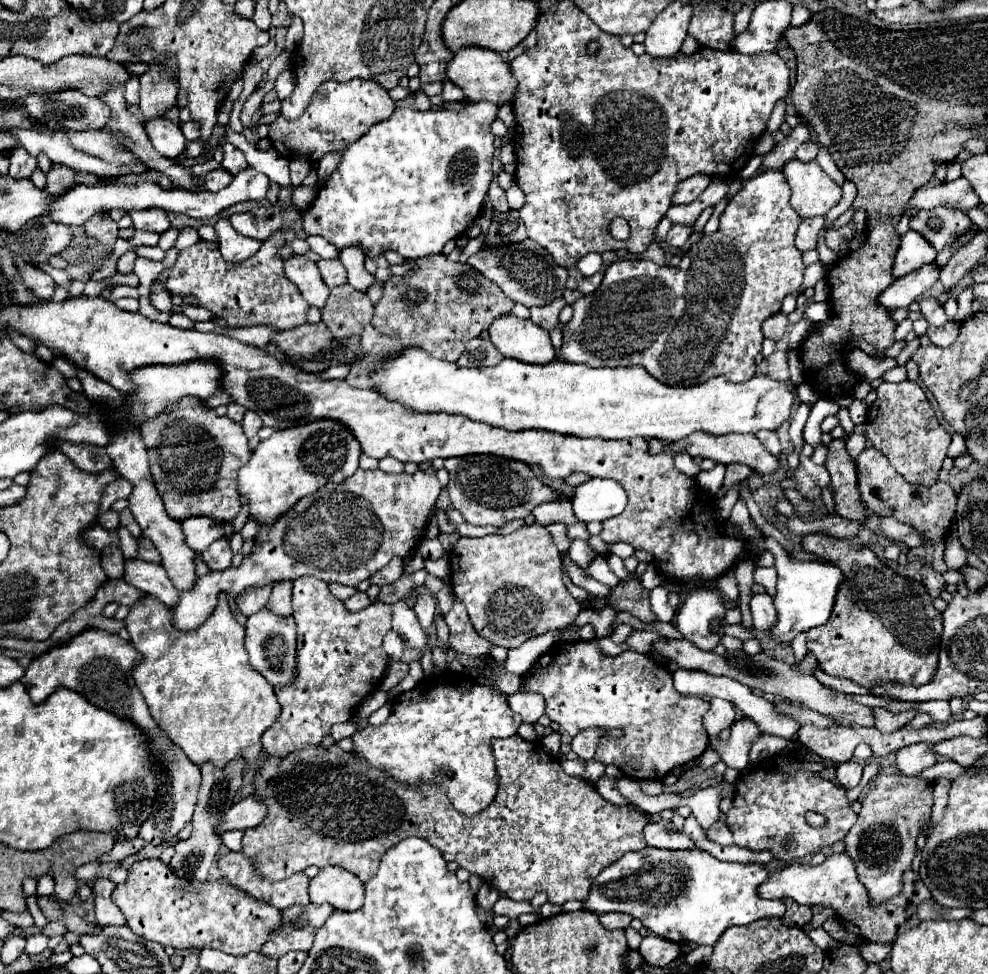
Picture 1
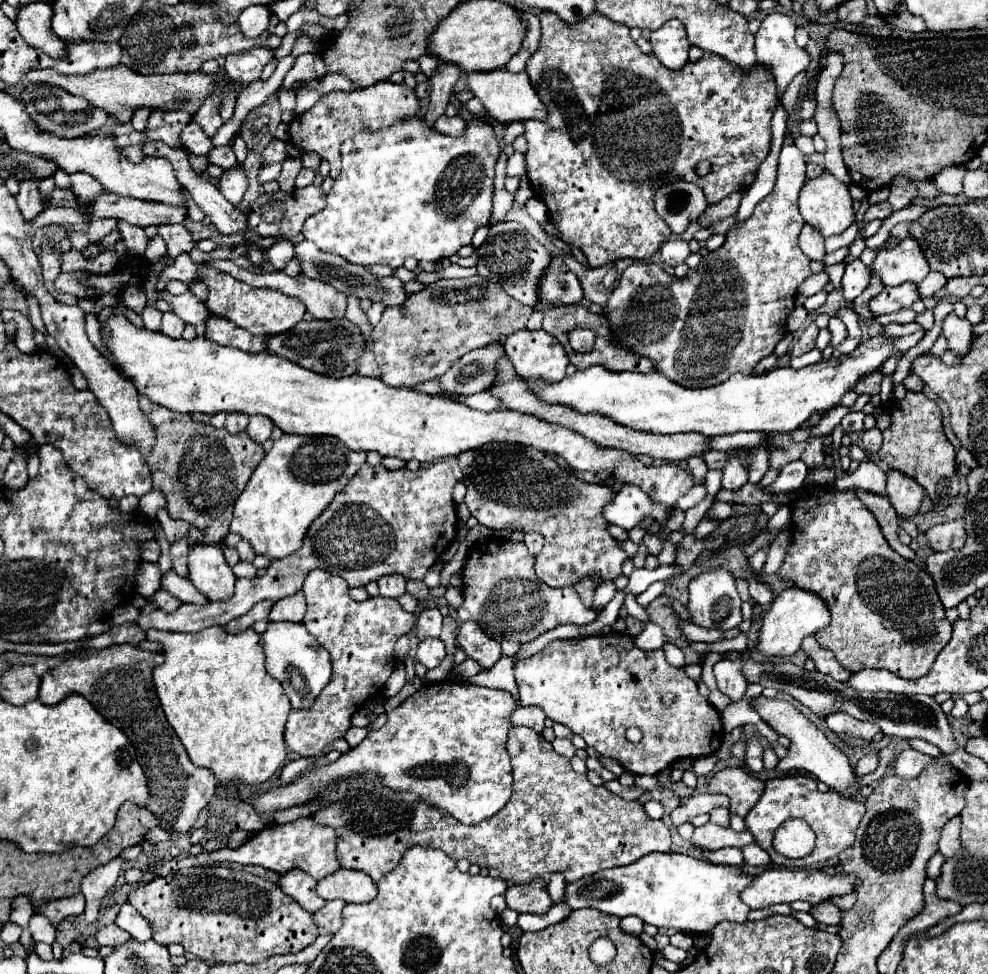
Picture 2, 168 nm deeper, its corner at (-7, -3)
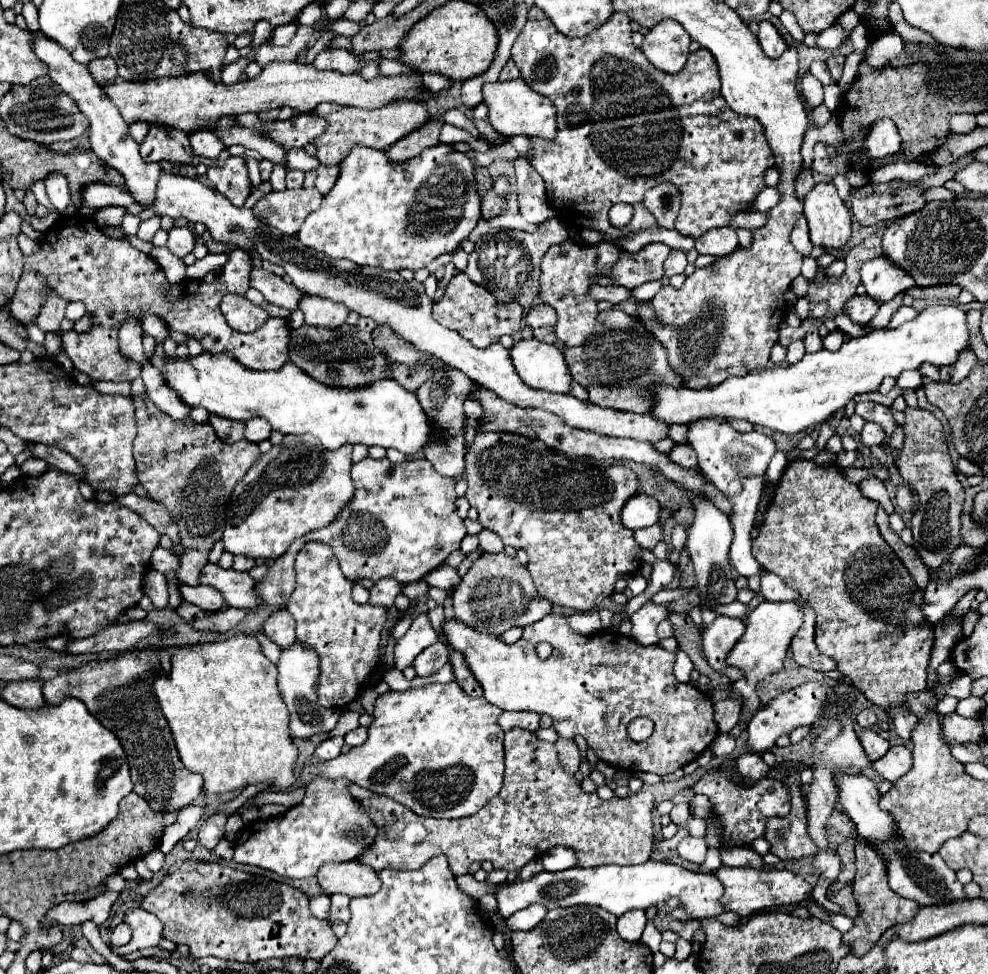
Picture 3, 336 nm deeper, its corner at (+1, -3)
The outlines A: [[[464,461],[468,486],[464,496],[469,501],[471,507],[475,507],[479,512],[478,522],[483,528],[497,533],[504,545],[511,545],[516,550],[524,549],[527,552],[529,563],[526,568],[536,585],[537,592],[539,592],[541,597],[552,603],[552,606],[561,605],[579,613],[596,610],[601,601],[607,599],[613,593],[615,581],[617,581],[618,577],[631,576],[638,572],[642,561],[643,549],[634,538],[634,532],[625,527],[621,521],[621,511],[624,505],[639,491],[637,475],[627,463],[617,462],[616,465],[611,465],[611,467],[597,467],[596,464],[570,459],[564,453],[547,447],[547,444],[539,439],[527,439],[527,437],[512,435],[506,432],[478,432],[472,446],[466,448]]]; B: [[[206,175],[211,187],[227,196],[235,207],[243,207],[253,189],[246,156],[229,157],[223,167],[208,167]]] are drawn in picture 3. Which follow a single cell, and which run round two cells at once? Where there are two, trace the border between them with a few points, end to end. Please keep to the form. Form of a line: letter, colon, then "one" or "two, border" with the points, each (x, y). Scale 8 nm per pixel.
A: one
B: one

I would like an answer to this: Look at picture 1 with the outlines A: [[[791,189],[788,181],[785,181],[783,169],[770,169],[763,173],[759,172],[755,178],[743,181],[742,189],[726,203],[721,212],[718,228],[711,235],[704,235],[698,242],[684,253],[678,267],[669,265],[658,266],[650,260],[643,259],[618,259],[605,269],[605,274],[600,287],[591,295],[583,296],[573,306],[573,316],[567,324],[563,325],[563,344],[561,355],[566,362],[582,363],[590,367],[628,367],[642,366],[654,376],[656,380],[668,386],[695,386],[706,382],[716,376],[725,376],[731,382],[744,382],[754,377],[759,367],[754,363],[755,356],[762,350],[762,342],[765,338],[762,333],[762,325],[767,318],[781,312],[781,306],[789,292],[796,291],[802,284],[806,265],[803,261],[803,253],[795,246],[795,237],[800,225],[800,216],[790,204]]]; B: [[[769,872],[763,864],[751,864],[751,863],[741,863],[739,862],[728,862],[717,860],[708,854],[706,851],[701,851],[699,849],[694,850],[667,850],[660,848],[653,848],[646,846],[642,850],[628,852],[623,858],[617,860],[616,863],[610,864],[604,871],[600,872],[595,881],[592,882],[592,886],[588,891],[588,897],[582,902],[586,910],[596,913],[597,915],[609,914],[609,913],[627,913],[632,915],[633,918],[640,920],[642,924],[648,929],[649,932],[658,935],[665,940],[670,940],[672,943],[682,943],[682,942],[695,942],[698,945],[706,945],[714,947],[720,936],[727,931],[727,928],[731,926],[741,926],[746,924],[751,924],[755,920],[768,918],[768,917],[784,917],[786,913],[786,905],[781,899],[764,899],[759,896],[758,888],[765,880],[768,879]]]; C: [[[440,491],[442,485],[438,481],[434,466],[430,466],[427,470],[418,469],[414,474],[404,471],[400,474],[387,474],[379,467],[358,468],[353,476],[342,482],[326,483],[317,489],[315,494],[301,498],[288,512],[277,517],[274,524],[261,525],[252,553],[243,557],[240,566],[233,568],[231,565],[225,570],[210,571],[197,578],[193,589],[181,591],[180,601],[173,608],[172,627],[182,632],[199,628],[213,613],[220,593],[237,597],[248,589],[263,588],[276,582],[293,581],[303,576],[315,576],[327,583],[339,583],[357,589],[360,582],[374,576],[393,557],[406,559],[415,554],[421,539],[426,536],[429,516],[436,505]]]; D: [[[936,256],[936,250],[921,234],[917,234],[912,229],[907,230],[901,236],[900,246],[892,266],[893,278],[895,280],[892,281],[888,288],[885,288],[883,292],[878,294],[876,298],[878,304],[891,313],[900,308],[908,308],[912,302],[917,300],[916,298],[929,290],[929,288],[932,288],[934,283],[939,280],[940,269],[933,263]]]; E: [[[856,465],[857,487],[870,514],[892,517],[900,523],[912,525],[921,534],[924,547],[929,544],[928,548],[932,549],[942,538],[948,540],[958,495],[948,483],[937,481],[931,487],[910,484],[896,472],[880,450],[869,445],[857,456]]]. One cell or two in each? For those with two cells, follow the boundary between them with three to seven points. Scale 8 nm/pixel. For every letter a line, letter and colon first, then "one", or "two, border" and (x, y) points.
A: one
B: one
C: one
D: two, border (933, 263), (925, 264), (895, 279)
E: one

